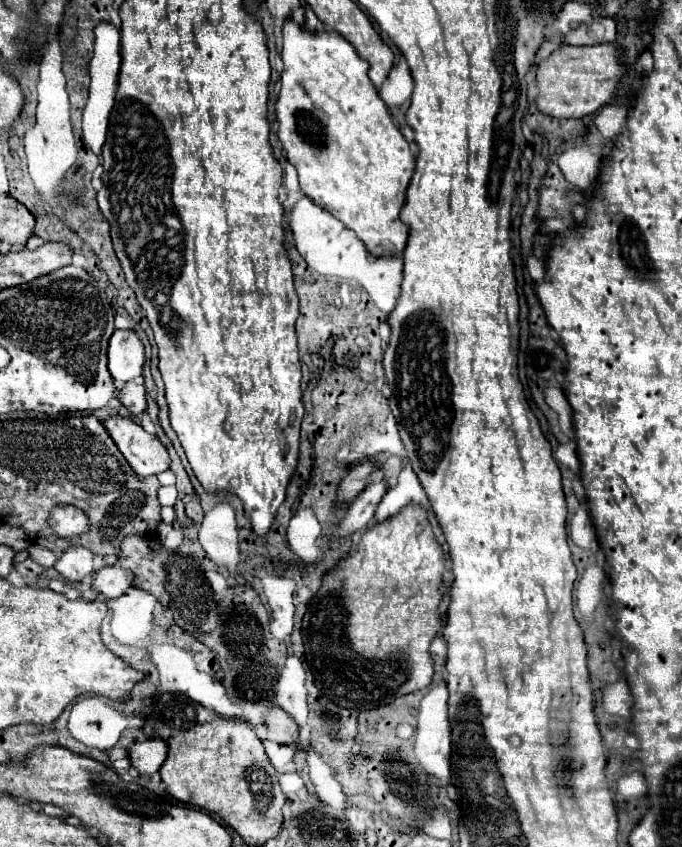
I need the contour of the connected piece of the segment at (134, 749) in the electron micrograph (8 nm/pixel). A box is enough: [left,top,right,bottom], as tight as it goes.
[129,738,167,776]

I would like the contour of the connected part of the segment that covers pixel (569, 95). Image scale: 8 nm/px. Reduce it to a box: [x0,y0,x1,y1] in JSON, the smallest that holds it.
[537,44,625,118]

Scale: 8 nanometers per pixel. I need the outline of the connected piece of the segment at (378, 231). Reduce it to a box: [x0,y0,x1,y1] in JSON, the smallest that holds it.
[275,20,415,254]

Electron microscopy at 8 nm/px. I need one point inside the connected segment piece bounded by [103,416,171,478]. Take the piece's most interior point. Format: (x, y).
(146, 455)

